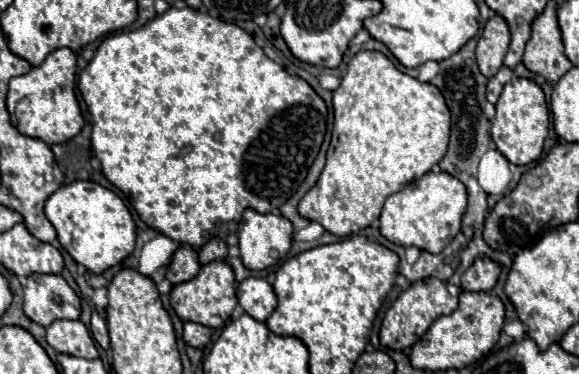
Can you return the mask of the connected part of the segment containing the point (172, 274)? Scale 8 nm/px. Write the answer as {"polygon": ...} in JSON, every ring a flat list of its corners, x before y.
{"polygon":[[180,247,180,249,176,249,176,253,166,269,166,279,172,285,178,285,178,283,190,281,198,271,200,271,198,253,190,247]]}

